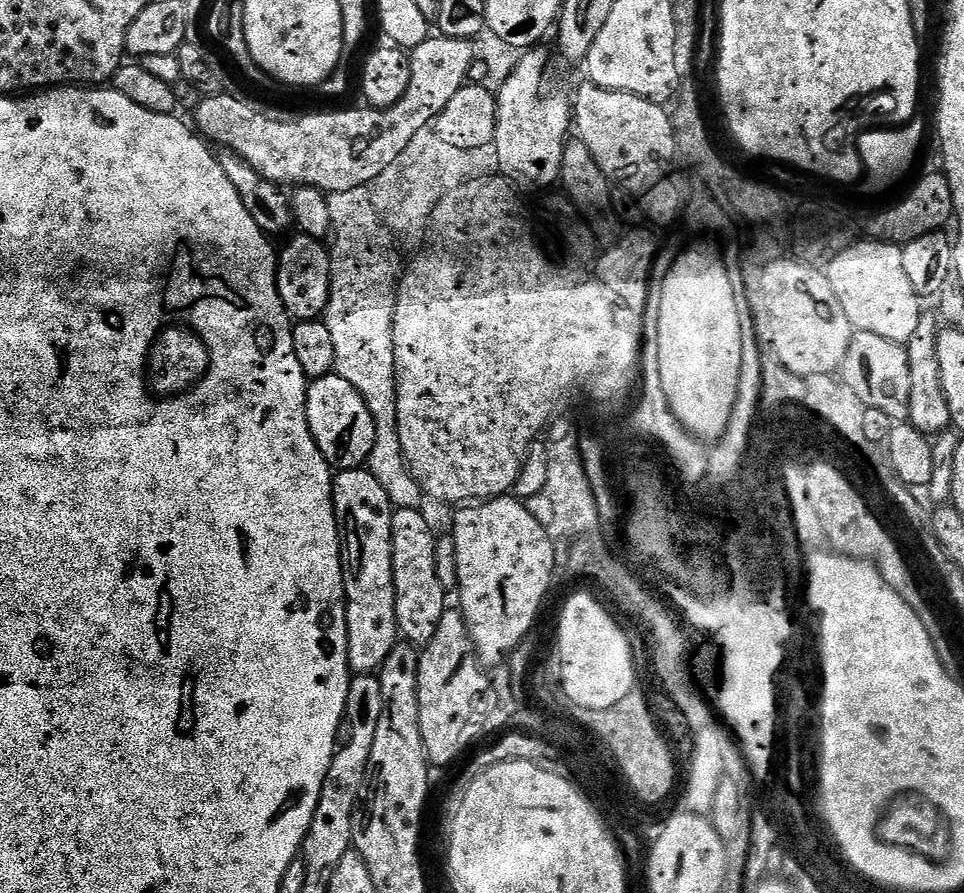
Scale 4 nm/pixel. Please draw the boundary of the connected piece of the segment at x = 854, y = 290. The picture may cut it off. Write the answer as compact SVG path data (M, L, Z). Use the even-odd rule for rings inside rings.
M871 238L865 241L865 244L853 242L833 260L827 261L826 275L834 290L834 298L842 302L842 310L846 310L846 318L850 318L856 332L878 334L878 338L907 345L908 340L914 338L914 329L922 315L922 298L914 286L910 286L910 278L906 278L902 247Z

